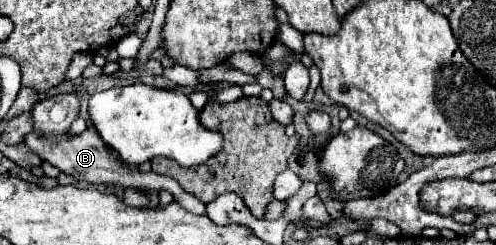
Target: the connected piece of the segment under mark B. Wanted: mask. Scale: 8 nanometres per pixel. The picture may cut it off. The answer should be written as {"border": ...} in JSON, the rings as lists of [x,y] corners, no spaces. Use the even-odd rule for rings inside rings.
{"border":[[[57,94],[53,98],[47,98],[47,100],[41,100],[37,102],[33,108],[31,108],[31,114],[33,114],[33,120],[35,120],[35,132],[31,132],[31,136],[27,136],[27,146],[33,150],[33,152],[39,152],[39,156],[43,156],[45,162],[57,166],[61,172],[73,176],[75,180],[83,180],[83,182],[89,182],[89,184],[107,184],[107,186],[113,186],[113,188],[133,188],[133,190],[139,190],[139,192],[161,192],[161,190],[167,190],[173,194],[175,202],[179,206],[183,206],[185,210],[193,212],[193,214],[205,214],[205,204],[187,194],[175,178],[171,176],[161,176],[161,174],[155,174],[155,172],[139,172],[139,170],[131,170],[127,168],[121,160],[117,160],[113,156],[113,150],[103,144],[103,140],[97,136],[97,134],[81,134],[81,136],[73,136],[73,138],[67,138],[67,128],[71,126],[71,122],[79,116],[79,98],[75,94]]]}

